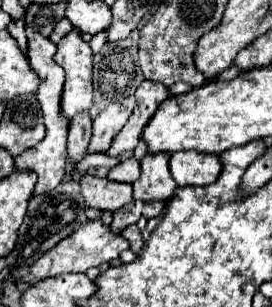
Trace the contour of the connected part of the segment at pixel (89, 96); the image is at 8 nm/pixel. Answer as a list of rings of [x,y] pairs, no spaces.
[[[73,29],[57,43],[55,61],[65,69],[65,87],[61,95],[61,113],[65,119],[89,111],[93,103],[93,53],[81,39],[79,29]]]

